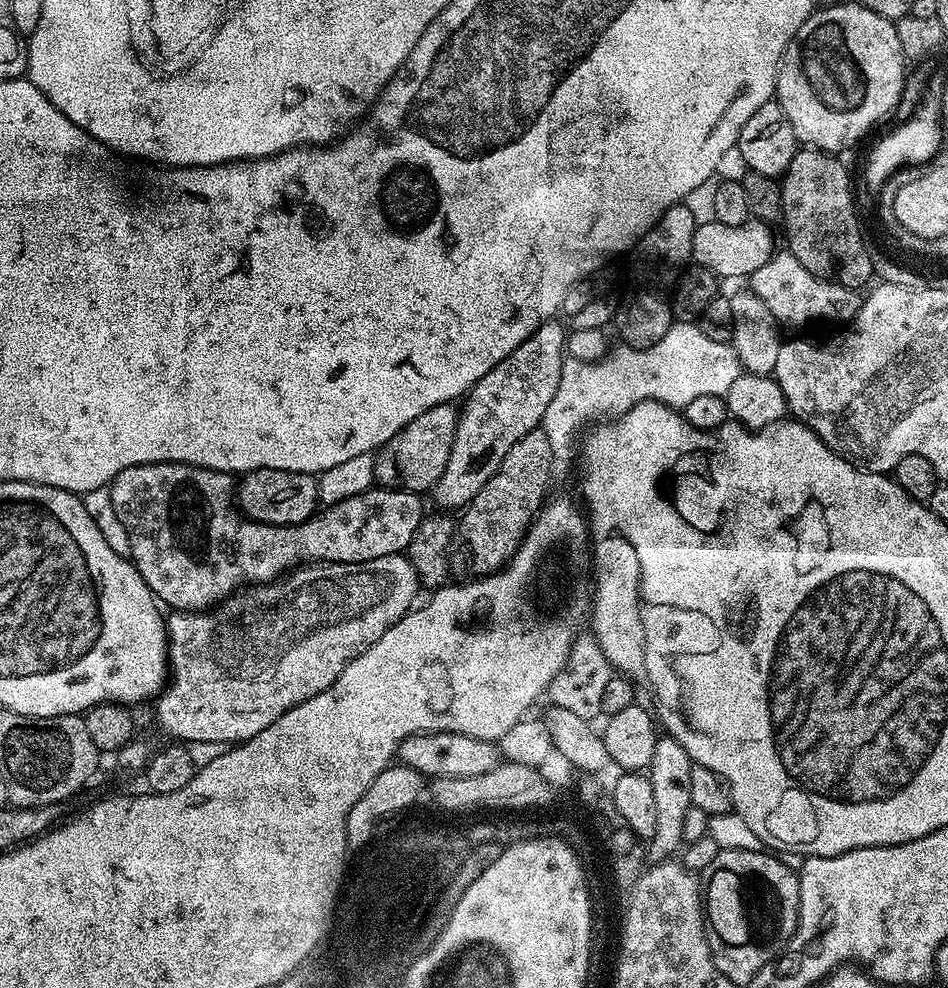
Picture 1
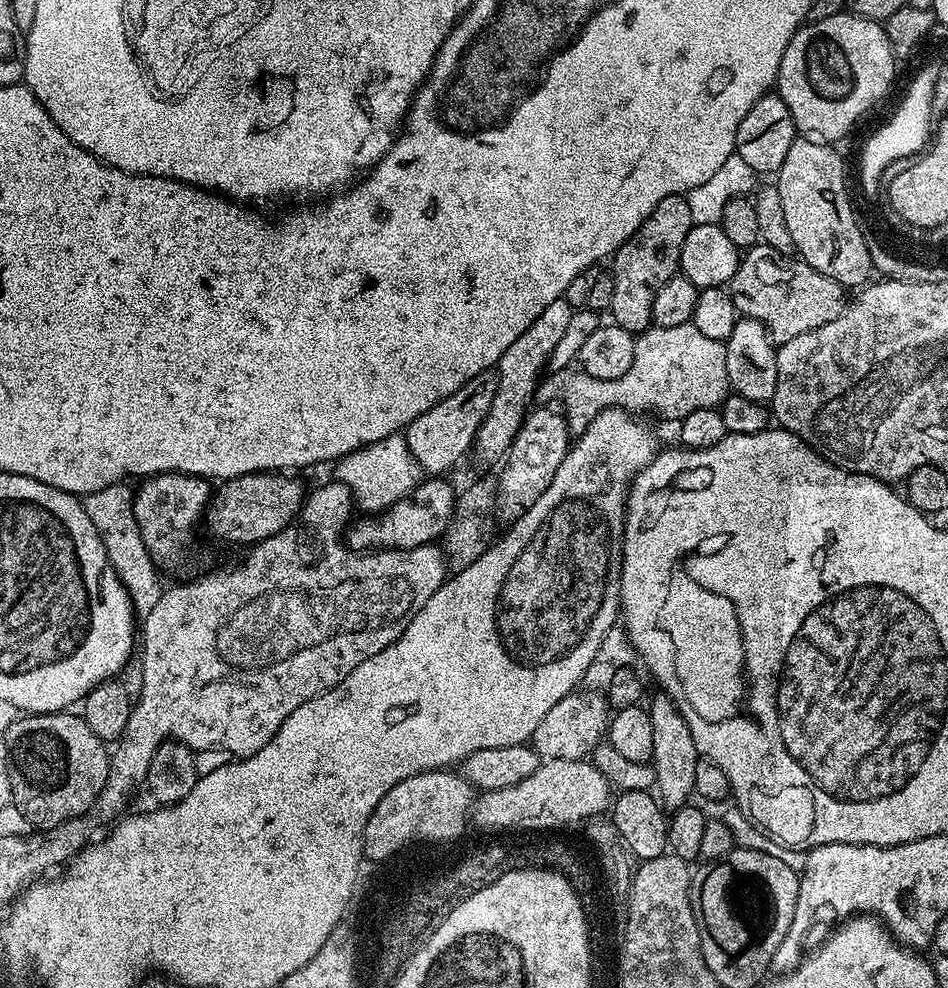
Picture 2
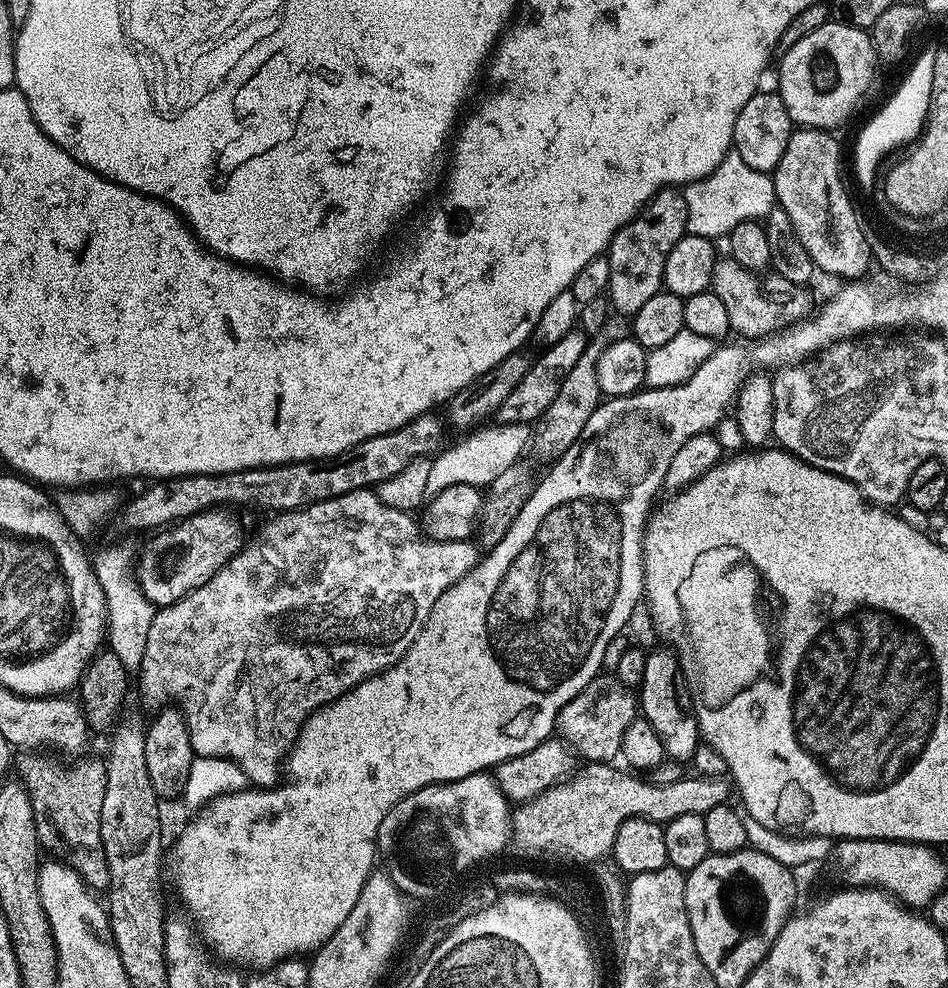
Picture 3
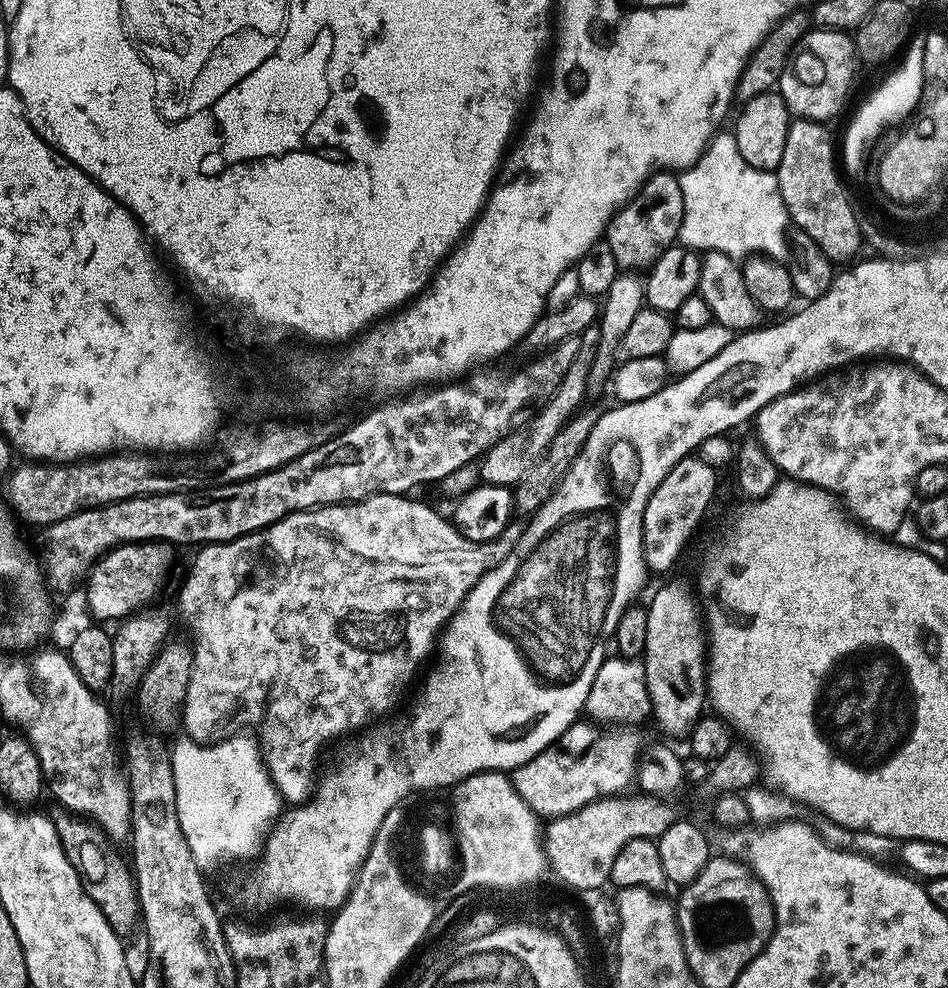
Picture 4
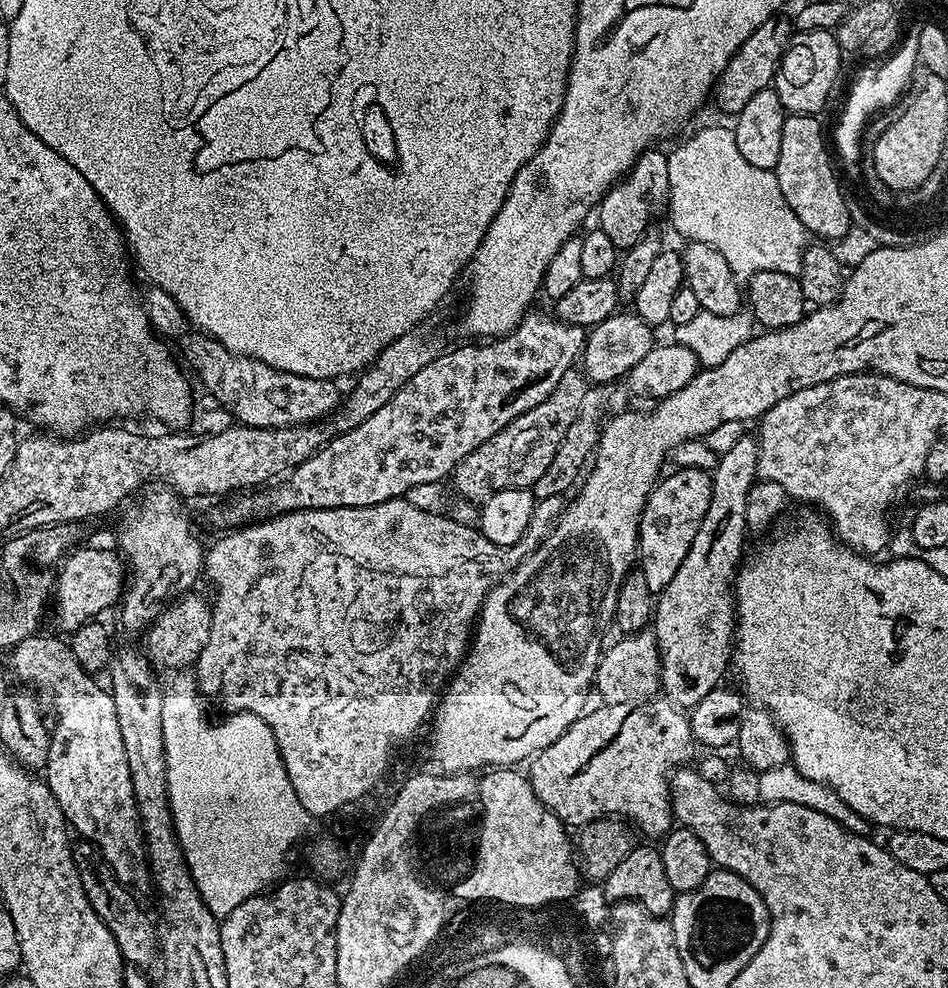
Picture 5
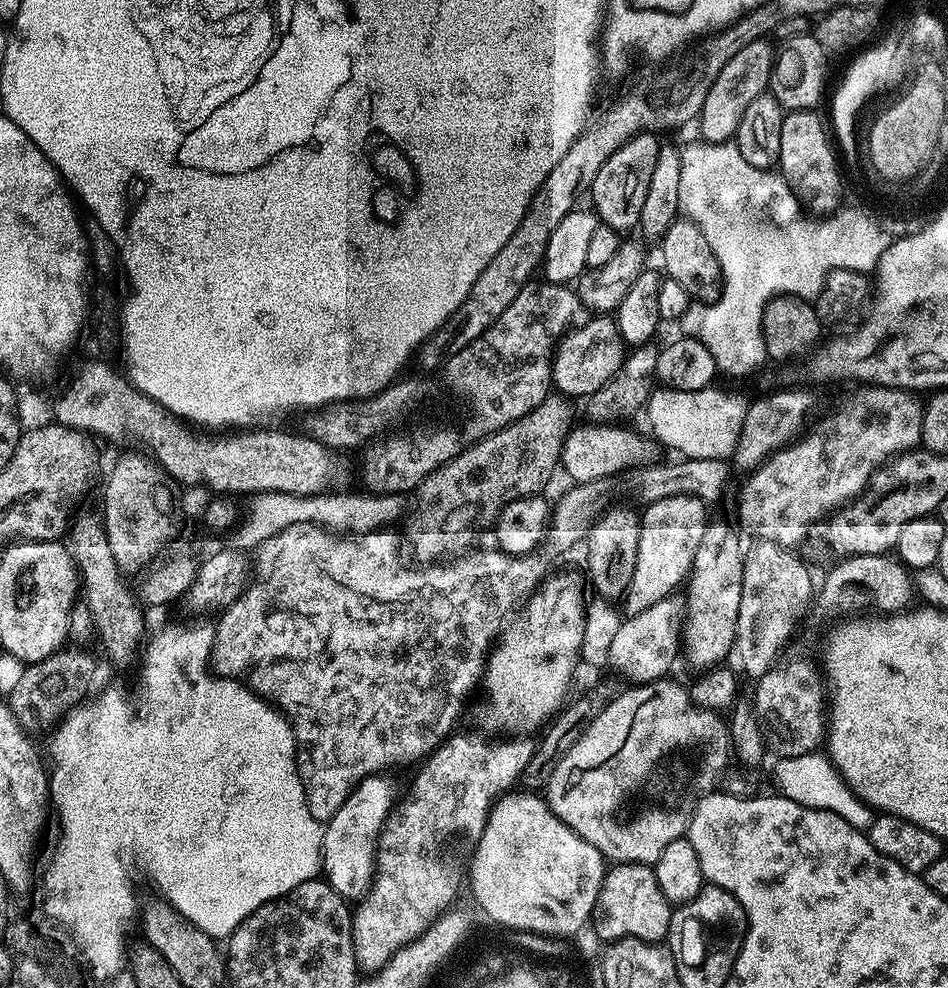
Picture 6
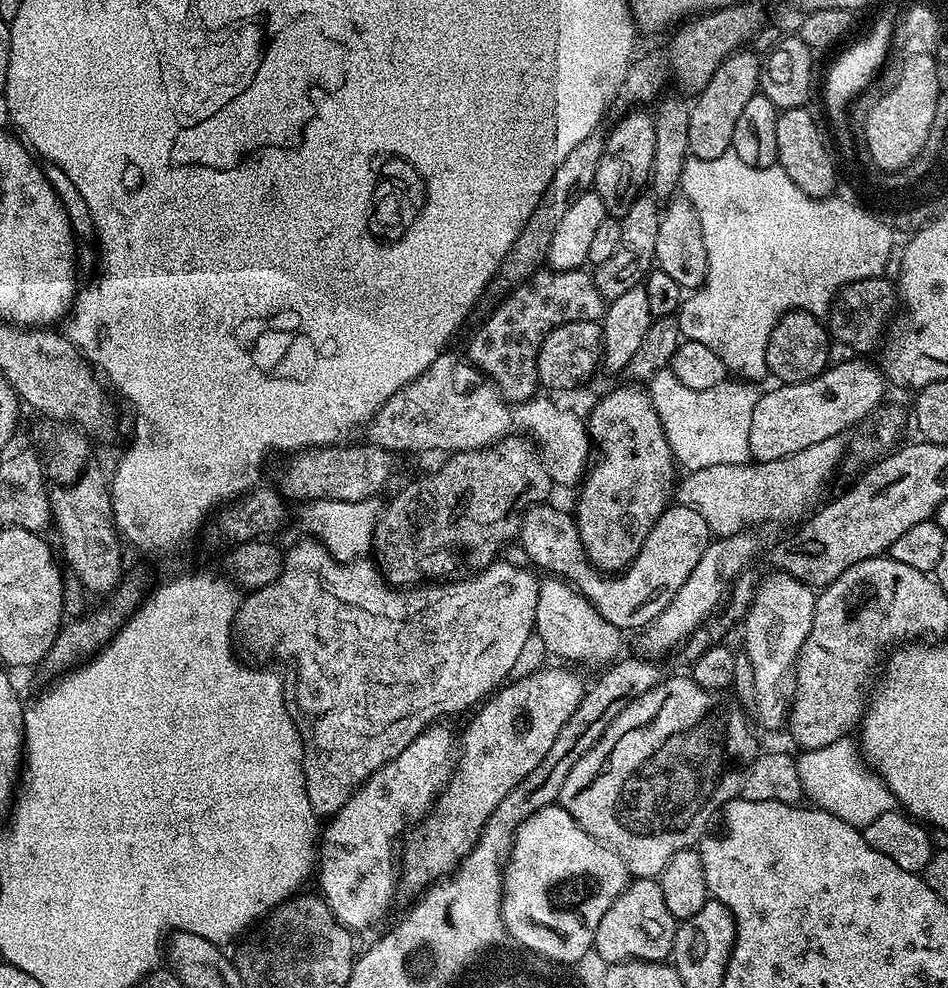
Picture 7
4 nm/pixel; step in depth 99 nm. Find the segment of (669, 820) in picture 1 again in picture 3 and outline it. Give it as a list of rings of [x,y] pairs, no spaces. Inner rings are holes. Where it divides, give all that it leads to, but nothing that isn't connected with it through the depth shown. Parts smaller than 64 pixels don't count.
[[[660,648],[657,652],[649,651],[645,655],[644,673],[638,689],[638,712],[643,720],[654,726],[654,734],[658,734],[658,742],[662,742],[665,757],[688,762],[691,761],[696,747],[702,743],[702,737],[686,672],[680,669],[681,661],[677,653],[672,652]]]

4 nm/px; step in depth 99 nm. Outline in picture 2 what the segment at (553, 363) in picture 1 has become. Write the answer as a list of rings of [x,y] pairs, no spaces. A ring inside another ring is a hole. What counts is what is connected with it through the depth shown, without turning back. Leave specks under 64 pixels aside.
[[[563,298],[550,302],[550,306],[546,306],[546,310],[538,314],[538,318],[534,318],[530,330],[526,330],[526,334],[522,334],[522,338],[518,338],[518,342],[514,342],[514,346],[510,346],[506,354],[502,354],[498,365],[494,402],[490,406],[490,414],[486,414],[476,435],[475,455],[478,454],[486,460],[499,461],[511,449],[514,438],[524,425],[524,417],[530,411],[532,395],[540,384],[540,375],[546,372],[548,359],[554,354],[554,346],[558,346],[566,326],[570,326],[573,311]]]

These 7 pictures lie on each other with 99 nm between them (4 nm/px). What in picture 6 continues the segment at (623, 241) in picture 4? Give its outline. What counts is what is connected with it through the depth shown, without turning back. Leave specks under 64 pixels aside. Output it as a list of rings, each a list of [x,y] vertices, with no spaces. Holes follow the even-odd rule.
[[[642,132],[614,150],[610,158],[606,158],[602,170],[598,170],[598,174],[590,181],[591,207],[600,217],[601,224],[621,234],[628,234],[631,228],[633,231],[639,225],[646,192],[650,190],[650,178],[654,175],[654,164],[658,162],[660,145],[661,141],[653,133]]]

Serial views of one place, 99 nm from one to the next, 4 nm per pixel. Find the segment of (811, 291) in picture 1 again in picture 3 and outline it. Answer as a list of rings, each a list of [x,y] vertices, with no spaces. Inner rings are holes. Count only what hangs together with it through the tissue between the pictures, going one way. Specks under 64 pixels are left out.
[[[731,258],[717,259],[712,271],[710,291],[718,294],[718,299],[726,306],[735,335],[752,336],[751,338],[772,336],[812,315],[814,303],[812,304],[812,296],[807,287],[786,282],[786,278],[775,274],[769,274],[764,284],[756,279],[760,279],[757,273],[744,268]]]

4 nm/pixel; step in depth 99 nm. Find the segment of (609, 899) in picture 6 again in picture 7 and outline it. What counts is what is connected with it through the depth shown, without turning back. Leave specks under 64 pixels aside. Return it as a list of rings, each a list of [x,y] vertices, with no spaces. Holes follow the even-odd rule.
[[[636,878],[614,898],[606,914],[602,914],[592,946],[609,966],[626,960],[664,962],[672,955],[677,927],[678,921],[666,910],[659,883],[652,878]]]

